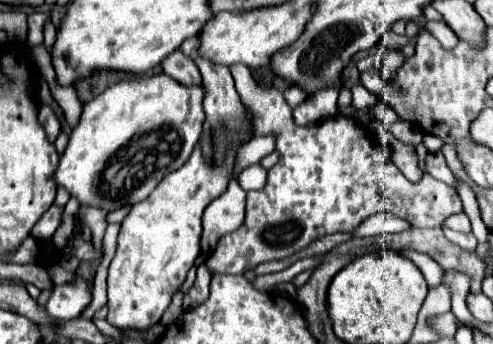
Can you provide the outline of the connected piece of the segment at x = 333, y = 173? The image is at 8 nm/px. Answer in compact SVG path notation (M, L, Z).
M237 63L237 65L231 65L229 69L231 69L231 75L233 75L233 79L235 79L235 89L237 89L241 101L247 103L247 107L251 107L251 111L255 111L255 115L259 115L259 135L265 135L265 133L275 133L275 135L279 135L279 139L277 139L277 151L279 151L281 157L279 157L279 161L267 171L267 183L265 183L265 187L259 189L259 191L249 191L249 193L247 193L247 211L245 211L245 221L243 221L243 225L241 225L237 231L229 233L229 235L223 235L223 239L219 239L215 251L213 251L211 257L207 259L205 265L211 269L211 275L217 275L217 273L243 275L247 269L253 271L259 263L279 261L279 259L291 257L293 253L297 253L299 249L307 247L311 241L315 241L315 239L319 239L319 237L325 237L325 235L331 235L331 233L339 233L339 231L349 233L349 231L353 231L361 221L365 221L367 217L377 215L377 213L391 213L391 215L397 215L397 217L405 219L411 227L421 229L427 227L441 227L443 221L445 221L449 215L461 213L461 211L463 211L461 199L459 199L457 191L451 189L449 185L445 185L445 183L433 179L431 175L423 175L423 179L421 179L419 183L409 183L409 181L405 179L405 175L395 167L395 163L391 161L391 157L385 153L385 149L381 149L381 145L377 145L377 143L373 143L369 137L365 137L365 129L363 129L361 125L357 125L351 117L341 117L341 115L337 115L337 117L325 119L325 121L321 121L321 123L315 123L315 125L311 125L311 127L295 127L295 125L291 123L291 107L285 103L285 99L281 99L283 93L281 93L277 87L255 87L255 79L251 77L251 69L249 69L247 65Z

